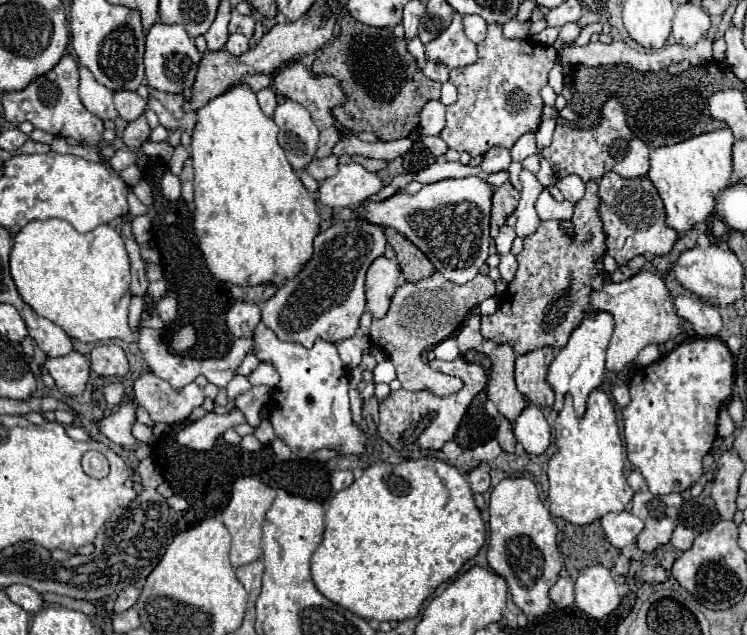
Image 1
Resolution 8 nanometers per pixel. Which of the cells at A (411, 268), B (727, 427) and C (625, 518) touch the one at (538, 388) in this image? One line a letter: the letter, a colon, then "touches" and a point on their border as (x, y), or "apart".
A: apart
B: apart
C: apart

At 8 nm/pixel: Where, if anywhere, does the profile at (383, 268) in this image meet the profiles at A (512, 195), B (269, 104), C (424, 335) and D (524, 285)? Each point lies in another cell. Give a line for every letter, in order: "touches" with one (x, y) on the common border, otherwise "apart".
A: apart
B: apart
C: touches (389, 304)
D: apart

